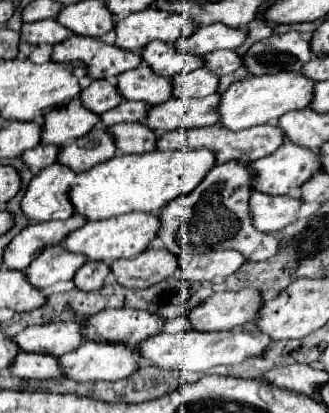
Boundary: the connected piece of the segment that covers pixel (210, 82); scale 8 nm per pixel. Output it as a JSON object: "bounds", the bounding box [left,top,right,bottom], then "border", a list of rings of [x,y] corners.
{"bounds":[172,68,218,98],"border":[[[198,68],[186,74],[178,74],[172,80],[172,96],[176,98],[204,98],[218,88],[218,76],[208,68]]]}

